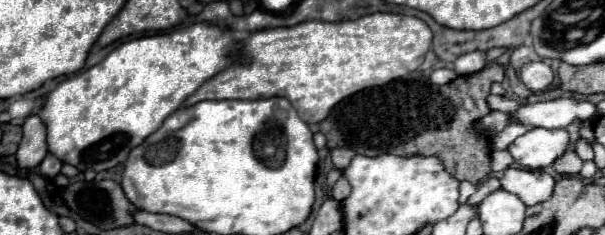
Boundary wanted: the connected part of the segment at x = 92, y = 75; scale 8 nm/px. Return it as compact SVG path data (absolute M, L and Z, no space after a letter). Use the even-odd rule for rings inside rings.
M197 23L187 29L139 37L123 43L121 47L113 49L101 63L61 81L51 93L47 93L39 117L47 129L49 153L59 161L77 167L79 171L91 169L99 173L117 167L127 159L129 151L141 145L153 131L157 131L157 127L161 127L161 123L171 113L175 113L193 91L197 91L207 79L229 65L229 53L233 45L235 41L231 31L223 33L211 23Z

